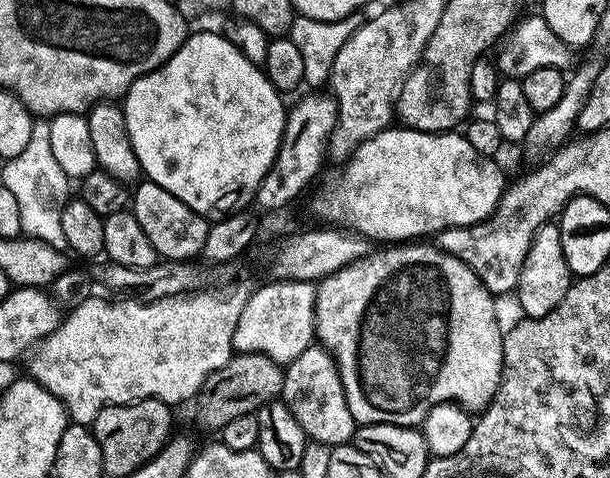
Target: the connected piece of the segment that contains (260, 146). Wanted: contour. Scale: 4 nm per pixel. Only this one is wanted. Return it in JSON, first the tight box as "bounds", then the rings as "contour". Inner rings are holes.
{"bounds":[123,32,287,220],"contour":[[[214,32],[214,34],[190,33],[186,37],[185,43],[158,70],[152,70],[150,74],[145,74],[139,80],[135,80],[135,84],[131,84],[129,91],[123,95],[127,132],[131,136],[131,148],[135,148],[135,156],[141,165],[141,174],[148,181],[159,184],[159,188],[167,188],[167,192],[171,192],[171,196],[183,200],[183,204],[187,204],[187,208],[199,212],[207,219],[213,220],[218,216],[228,216],[240,211],[248,202],[250,205],[256,199],[259,184],[263,184],[263,176],[267,176],[267,172],[279,152],[279,144],[285,131],[287,117],[287,106],[281,103],[281,98],[282,95],[271,84],[264,69],[258,63],[247,60],[247,56],[243,56],[243,52],[239,52],[239,48],[235,48],[235,44],[228,42],[224,34],[220,32]]]}

